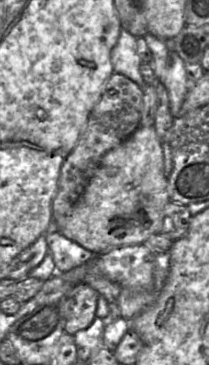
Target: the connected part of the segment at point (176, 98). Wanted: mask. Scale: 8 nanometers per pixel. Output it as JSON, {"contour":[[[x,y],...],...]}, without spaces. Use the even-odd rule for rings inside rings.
{"contour":[[[149,33],[144,38],[152,52],[155,76],[168,91],[170,112],[174,118],[178,117],[182,115],[182,104],[191,86],[185,73],[185,62],[178,53],[169,50],[164,40]]]}

